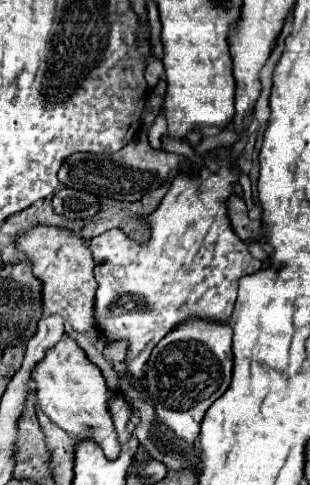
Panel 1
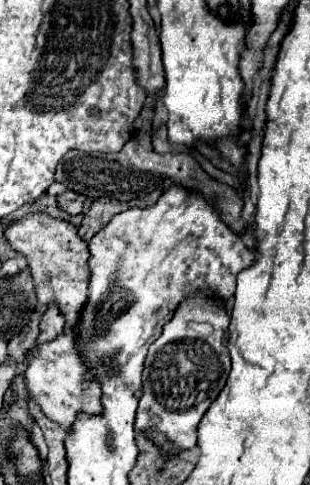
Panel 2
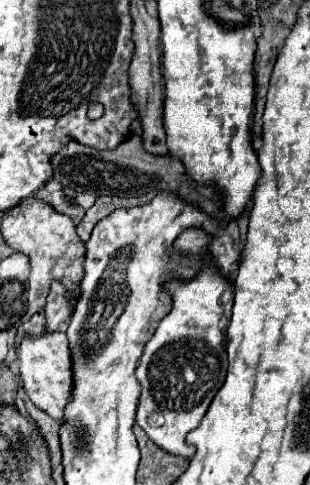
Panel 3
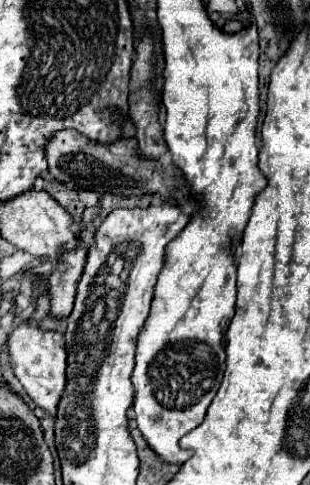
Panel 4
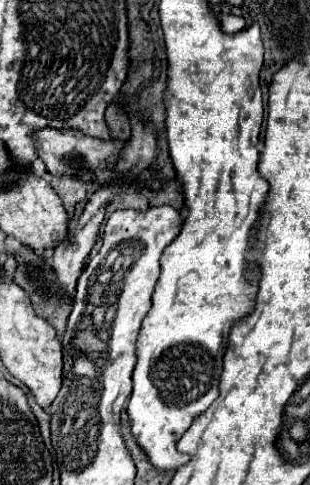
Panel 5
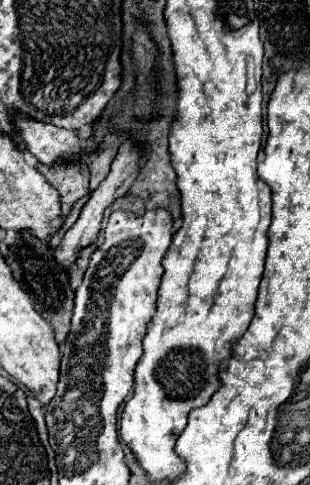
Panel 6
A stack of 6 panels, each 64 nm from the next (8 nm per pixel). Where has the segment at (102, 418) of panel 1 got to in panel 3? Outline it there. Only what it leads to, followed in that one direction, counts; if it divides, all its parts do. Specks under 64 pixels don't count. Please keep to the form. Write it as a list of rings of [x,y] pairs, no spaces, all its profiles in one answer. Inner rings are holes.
[[[50,332],[42,336],[24,334],[22,342],[16,348],[16,358],[20,362],[20,382],[28,394],[28,398],[54,420],[62,420],[62,410],[70,400],[72,392],[72,366],[70,366],[70,350],[64,332]]]

